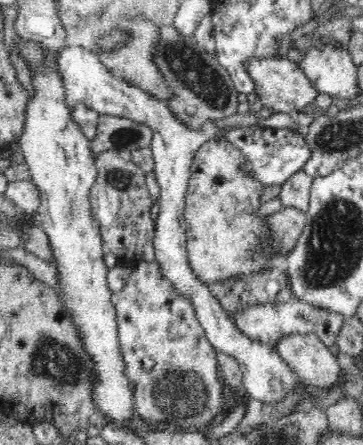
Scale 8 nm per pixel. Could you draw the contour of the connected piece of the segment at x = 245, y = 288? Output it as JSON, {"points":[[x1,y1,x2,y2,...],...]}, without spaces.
{"points":[[275,268,269,272,261,272,257,276,237,278,223,283,211,282,208,287,228,315,237,307,276,304,293,299,289,277,285,271]]}

